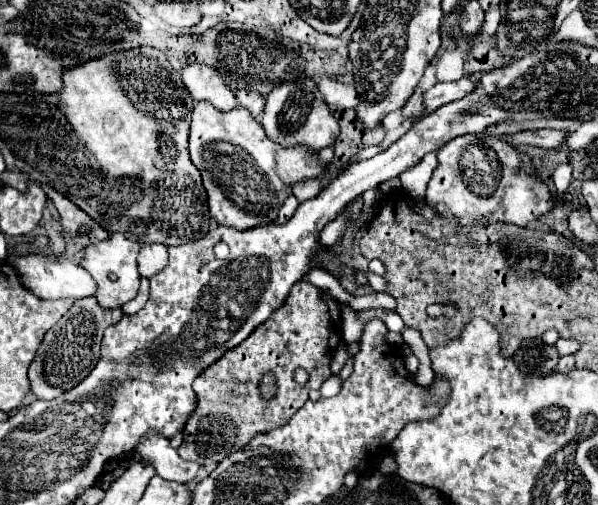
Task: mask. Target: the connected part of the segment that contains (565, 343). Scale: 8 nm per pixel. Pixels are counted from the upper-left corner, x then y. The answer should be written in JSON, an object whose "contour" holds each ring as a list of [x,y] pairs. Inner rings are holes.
{"contour":[[[560,338],[554,346],[556,347],[559,356],[574,354],[579,349],[579,344],[574,339]]]}

